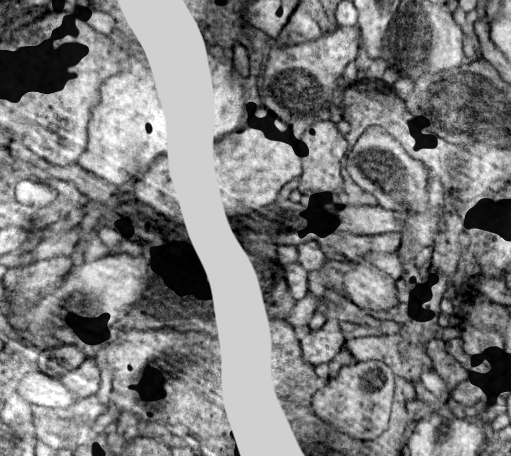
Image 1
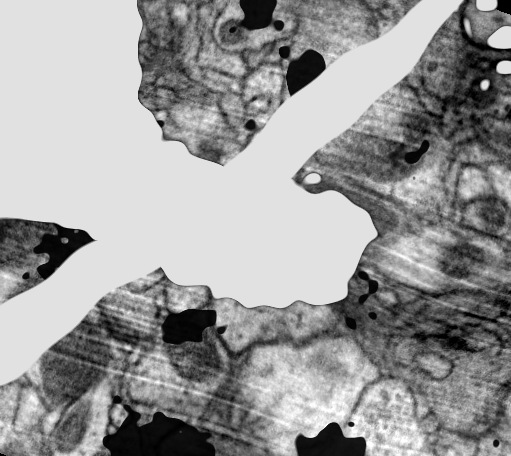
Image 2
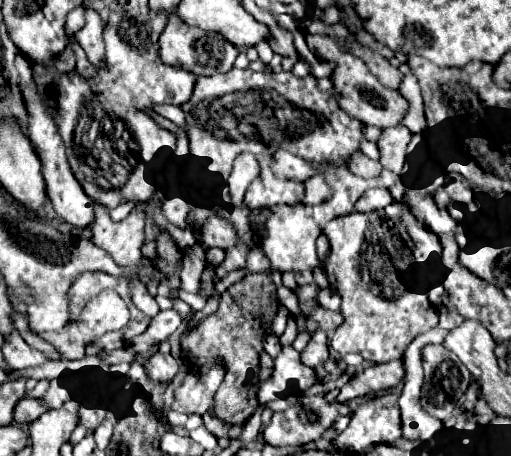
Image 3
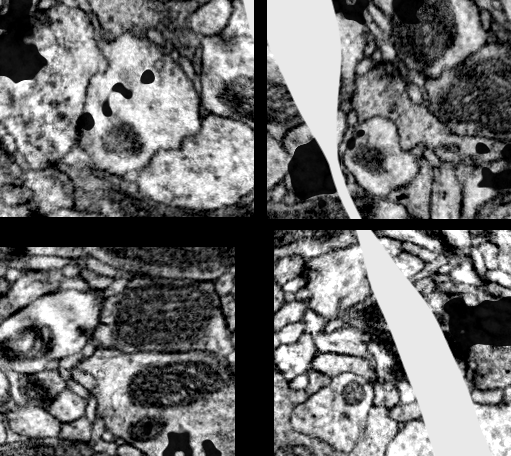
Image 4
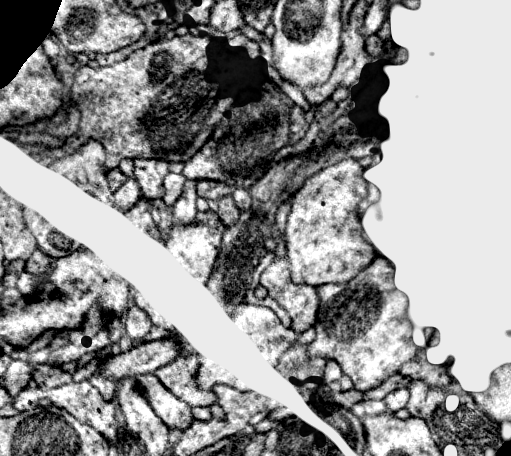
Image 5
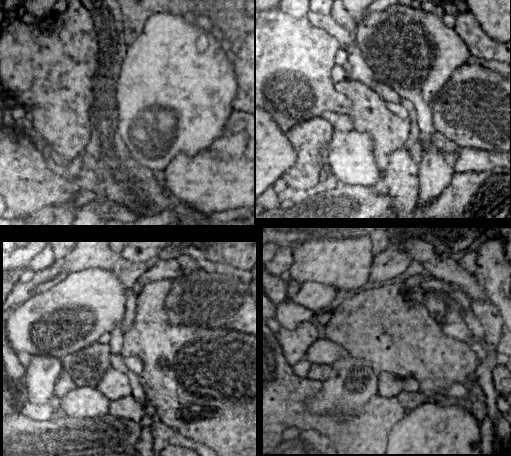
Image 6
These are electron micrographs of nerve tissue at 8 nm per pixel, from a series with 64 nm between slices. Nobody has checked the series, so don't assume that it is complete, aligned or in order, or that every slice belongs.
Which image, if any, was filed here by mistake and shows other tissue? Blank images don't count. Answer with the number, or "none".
3

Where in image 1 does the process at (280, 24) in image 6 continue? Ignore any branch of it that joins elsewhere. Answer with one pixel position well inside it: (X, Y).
(299, 83)

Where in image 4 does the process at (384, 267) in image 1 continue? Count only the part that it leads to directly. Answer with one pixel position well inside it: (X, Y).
(408, 264)

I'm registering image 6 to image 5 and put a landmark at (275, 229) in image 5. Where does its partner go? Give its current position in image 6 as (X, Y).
(262, 202)

